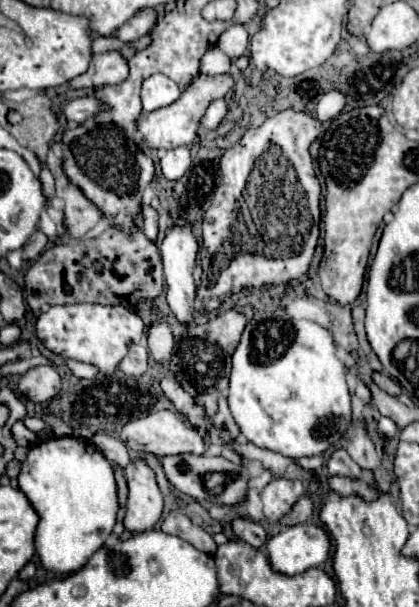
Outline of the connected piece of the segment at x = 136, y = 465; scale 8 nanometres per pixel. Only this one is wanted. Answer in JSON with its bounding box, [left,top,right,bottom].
[123,459,163,533]

